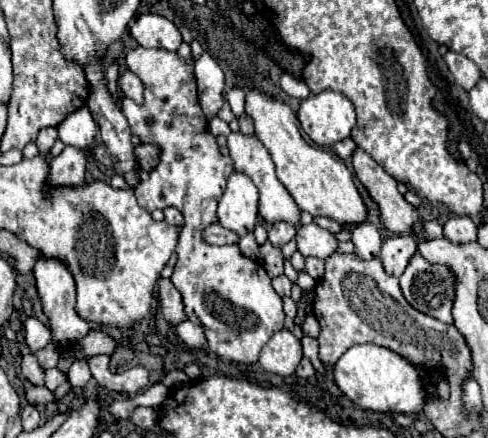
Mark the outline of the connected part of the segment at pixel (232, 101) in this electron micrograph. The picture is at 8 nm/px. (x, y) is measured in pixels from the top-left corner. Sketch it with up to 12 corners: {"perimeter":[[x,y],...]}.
{"perimeter":[[234,88],[225,98],[234,115],[245,112],[245,93]]}

